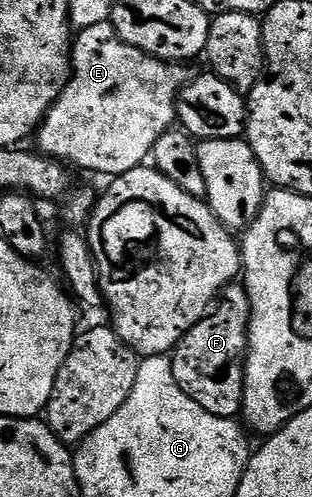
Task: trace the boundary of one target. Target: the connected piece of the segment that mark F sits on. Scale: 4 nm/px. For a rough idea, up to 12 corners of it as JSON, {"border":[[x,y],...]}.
{"border":[[242,284],[174,347],[183,392],[237,419],[249,344]]}

